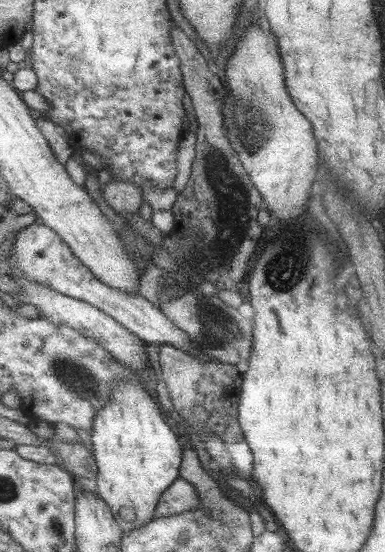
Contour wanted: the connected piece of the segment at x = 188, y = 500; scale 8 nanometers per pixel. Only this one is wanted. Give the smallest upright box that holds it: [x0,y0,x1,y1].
[155,477,202,519]

